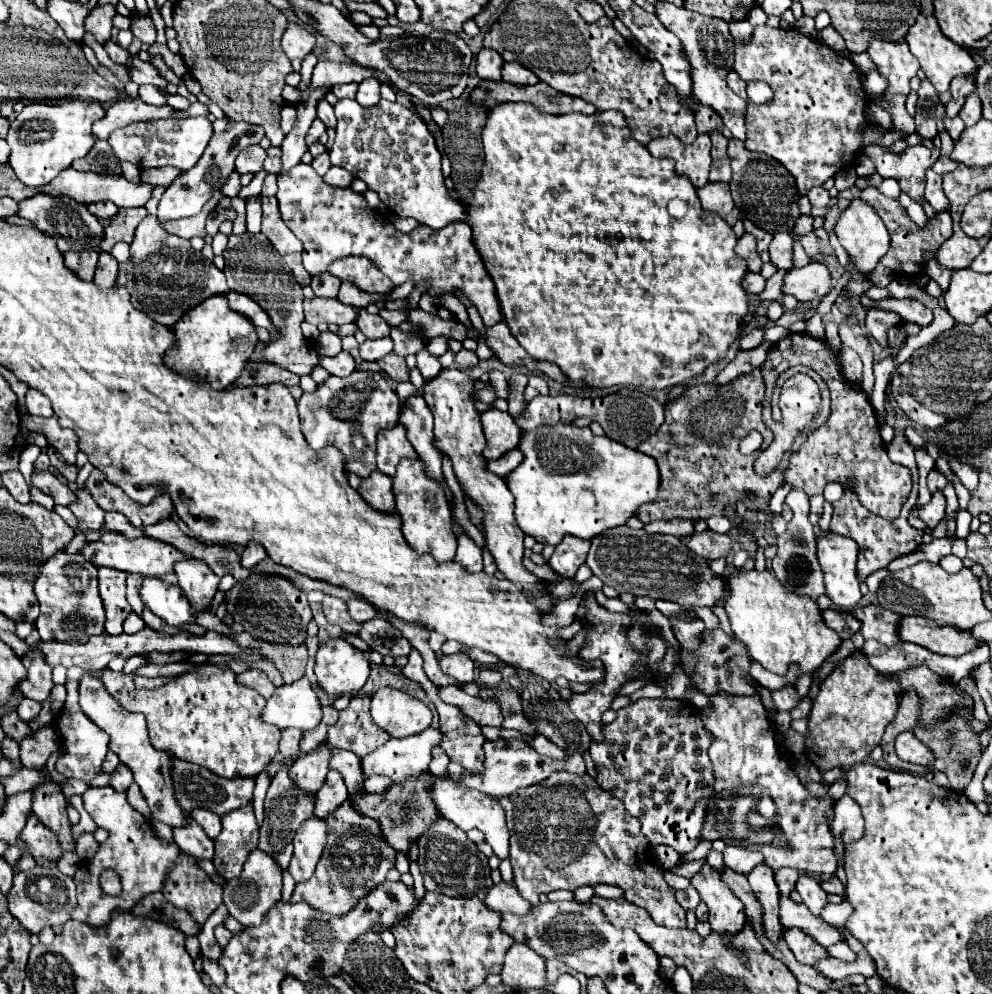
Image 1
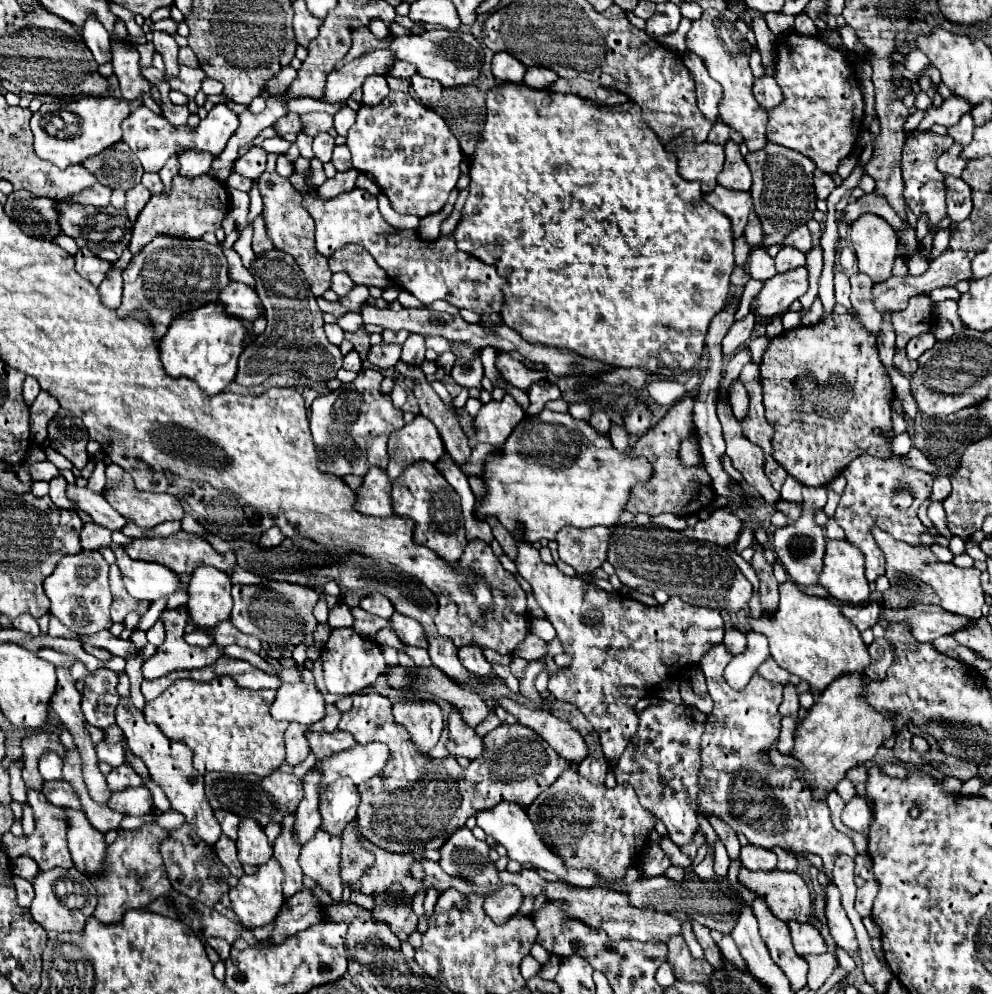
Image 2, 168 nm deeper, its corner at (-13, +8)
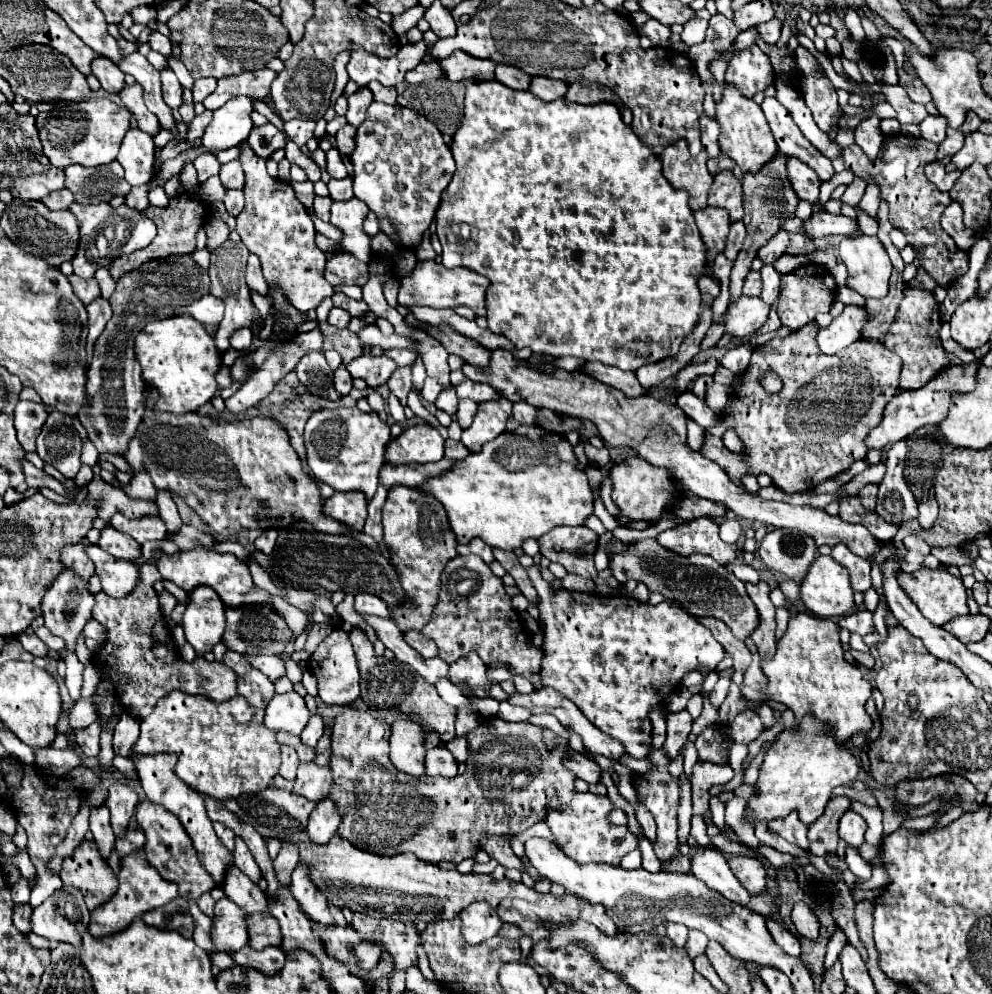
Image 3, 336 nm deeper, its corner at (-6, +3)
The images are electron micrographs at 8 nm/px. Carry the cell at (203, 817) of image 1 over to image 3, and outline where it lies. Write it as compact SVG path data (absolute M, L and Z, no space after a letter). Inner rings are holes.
M213 823L213 829L215 829L215 833L217 833L217 837L223 841L223 845L229 849L229 851L233 851L233 841L235 841L235 833L229 829L229 827L225 827L225 825L221 825L221 823Z

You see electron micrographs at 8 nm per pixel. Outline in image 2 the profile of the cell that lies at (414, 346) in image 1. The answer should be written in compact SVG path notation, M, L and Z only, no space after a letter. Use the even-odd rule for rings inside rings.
M410 334L410 338L402 346L400 360L406 362L406 364L410 364L410 366L420 366L424 362L424 352L426 352L424 338L416 336L416 334Z

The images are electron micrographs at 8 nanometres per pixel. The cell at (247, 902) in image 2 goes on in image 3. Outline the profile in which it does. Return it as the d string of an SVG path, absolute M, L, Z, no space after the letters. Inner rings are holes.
M229 897L219 899L215 905L211 935L217 945L217 951L241 949L243 945L247 945L249 931L247 931L247 913L243 911L243 907L239 907Z

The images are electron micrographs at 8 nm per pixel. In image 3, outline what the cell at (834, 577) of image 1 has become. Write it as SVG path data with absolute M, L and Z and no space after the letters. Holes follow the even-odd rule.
M819 555L801 583L801 599L805 607L821 619L843 617L851 613L855 601L849 569L833 561L829 555Z

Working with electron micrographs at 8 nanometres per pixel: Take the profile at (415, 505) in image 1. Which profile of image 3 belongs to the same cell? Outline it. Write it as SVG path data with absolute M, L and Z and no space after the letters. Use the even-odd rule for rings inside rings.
M393 485L389 489L387 501L383 505L383 529L383 543L391 551L389 561L395 565L405 593L409 593L415 603L415 609L391 609L391 619L403 633L409 629L419 631L429 621L433 601L437 601L441 571L445 569L447 561L457 555L453 529L449 527L445 507L431 493L421 493L421 489L407 485Z

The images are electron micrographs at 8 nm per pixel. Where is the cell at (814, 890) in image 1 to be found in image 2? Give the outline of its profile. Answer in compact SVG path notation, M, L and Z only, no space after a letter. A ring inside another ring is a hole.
M828 884L828 904L826 904L826 920L830 926L830 934L836 942L836 946L844 948L850 956L856 956L860 946L854 934L854 928L840 904L840 892L836 886Z

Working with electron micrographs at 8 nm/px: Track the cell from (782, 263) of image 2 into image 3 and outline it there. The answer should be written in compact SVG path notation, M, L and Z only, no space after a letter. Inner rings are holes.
M765 265L761 269L761 275L763 275L763 301L769 301L769 305L775 303L775 299L779 297L779 291L781 291L781 277L783 273L779 273L773 265Z

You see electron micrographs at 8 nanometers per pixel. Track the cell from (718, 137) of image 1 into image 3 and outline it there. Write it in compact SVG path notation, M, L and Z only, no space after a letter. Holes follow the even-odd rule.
M721 171L715 175L715 183L709 189L709 205L725 207L733 221L743 217L743 189L741 181L731 171Z

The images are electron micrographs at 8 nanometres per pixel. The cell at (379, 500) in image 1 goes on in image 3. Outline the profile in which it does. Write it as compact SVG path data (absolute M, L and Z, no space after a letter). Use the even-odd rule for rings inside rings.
M361 491L335 493L325 501L325 515L361 531L367 519L367 497Z

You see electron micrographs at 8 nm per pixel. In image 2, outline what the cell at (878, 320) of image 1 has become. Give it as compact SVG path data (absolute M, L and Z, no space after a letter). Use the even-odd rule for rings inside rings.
M922 294L910 300L908 308L902 312L894 314L894 332L896 332L896 354L894 354L894 366L902 374L912 374L918 368L918 360L910 360L906 356L906 344L922 334L930 332L934 324L934 310L932 310L932 300Z

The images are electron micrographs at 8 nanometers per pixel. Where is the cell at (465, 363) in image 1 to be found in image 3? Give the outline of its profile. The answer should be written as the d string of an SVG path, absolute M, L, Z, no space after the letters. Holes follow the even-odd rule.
M449 385L449 389L443 389L443 391L441 391L441 395L437 397L435 405L437 405L439 409L445 409L447 413L455 415L455 413L457 413L457 405L459 405L459 397L457 397L455 387L453 387L453 385Z

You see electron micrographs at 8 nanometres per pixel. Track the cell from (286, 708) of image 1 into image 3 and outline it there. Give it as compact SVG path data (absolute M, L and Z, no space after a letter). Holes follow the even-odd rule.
M295 691L275 695L267 709L265 709L265 725L273 731L289 731L289 733L301 733L303 727L309 723L309 709L301 695Z

